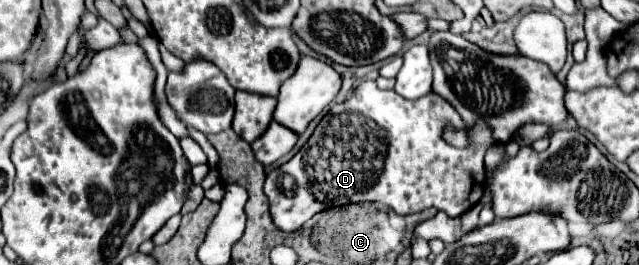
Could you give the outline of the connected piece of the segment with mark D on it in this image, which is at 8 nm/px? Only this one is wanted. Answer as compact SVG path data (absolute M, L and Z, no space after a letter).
M374 80L360 82L346 102L330 108L314 134L290 162L268 172L266 196L270 200L270 214L274 224L284 232L294 232L316 212L322 212L330 206L344 206L348 202L380 202L390 206L400 216L416 214L430 206L444 210L450 216L462 216L478 202L478 194L486 186L484 152L494 142L486 124L480 122L470 128L472 144L462 152L442 138L446 124L454 128L464 126L458 112L434 92L418 100L404 100L394 90L380 90Z

